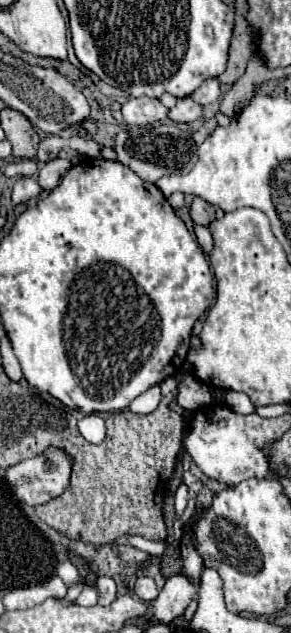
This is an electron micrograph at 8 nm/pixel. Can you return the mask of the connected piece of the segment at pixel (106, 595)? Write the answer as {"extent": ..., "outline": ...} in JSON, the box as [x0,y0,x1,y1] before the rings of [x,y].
{"extent":[97,576,117,606],"outline":[[[107,576],[99,578],[97,580],[97,590],[99,590],[99,602],[97,602],[99,606],[107,606],[107,604],[111,604],[115,600],[117,586],[115,586],[113,578],[107,578]]]}

